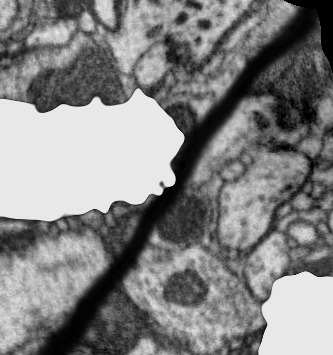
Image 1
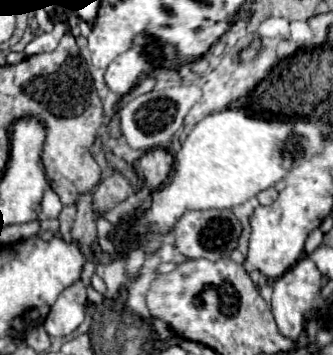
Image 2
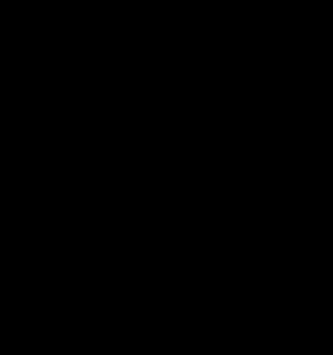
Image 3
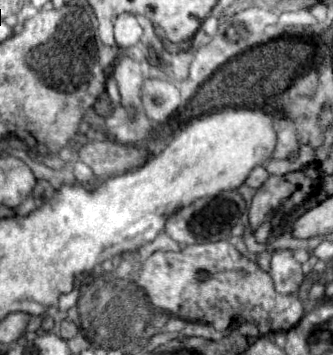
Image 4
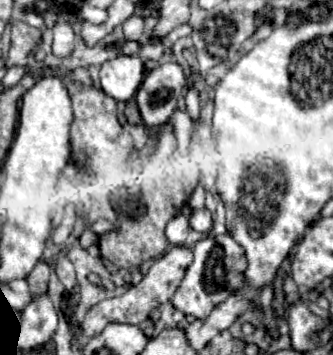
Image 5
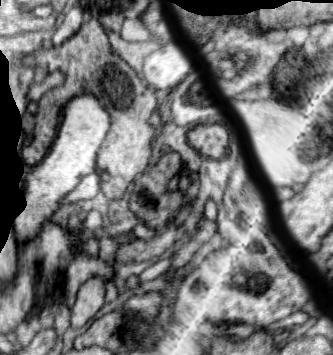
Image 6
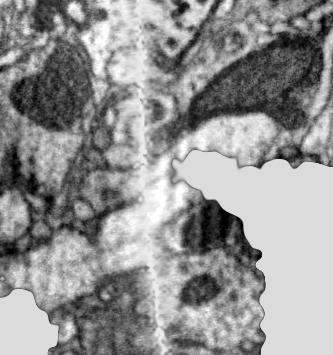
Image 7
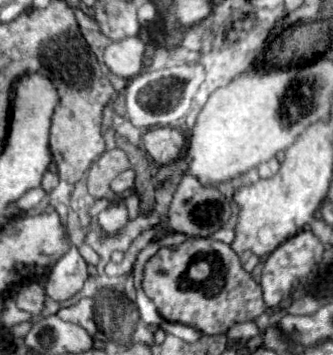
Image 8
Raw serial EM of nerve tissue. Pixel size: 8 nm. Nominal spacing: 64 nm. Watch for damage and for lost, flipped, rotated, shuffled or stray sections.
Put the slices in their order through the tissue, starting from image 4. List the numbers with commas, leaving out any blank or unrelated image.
4, 7, 1, 2, 8, 6, 5

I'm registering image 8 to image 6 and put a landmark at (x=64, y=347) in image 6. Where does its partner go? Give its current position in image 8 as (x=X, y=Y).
(x=46, y=310)

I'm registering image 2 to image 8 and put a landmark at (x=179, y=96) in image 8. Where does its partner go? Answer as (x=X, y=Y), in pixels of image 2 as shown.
(x=171, y=116)

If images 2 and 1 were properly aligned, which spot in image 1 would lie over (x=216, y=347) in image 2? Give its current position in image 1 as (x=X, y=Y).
(x=183, y=340)

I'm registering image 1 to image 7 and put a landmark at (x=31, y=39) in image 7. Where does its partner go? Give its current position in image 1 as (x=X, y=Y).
(x=57, y=24)

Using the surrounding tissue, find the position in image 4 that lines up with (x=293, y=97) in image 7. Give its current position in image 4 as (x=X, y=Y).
(x=303, y=93)

